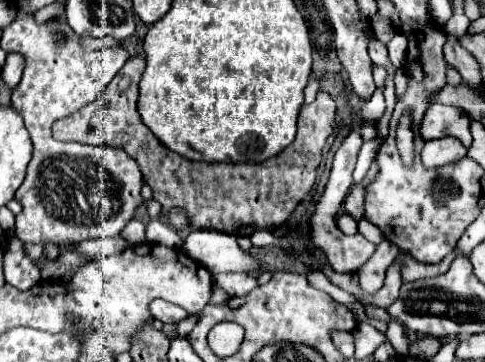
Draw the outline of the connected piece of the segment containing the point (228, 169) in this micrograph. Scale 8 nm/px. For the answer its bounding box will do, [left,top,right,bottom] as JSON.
[53,58,335,236]

